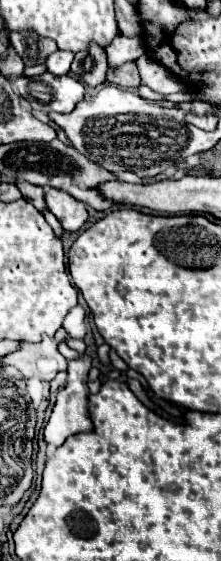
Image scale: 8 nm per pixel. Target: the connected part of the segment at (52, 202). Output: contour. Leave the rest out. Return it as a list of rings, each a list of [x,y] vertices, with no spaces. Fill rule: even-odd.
[[[47,189],[45,191],[45,203],[47,203],[47,209],[57,217],[57,221],[69,233],[79,231],[83,227],[83,223],[87,221],[87,209],[85,209],[85,205],[81,201],[73,199],[65,191]]]

